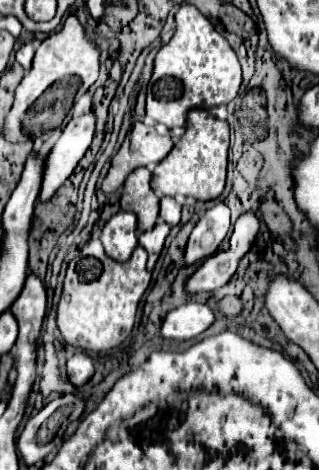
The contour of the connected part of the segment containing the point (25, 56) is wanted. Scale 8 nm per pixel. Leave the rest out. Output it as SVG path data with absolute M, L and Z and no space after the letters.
M24 43L24 45L18 49L18 53L16 53L16 61L22 63L22 65L26 67L26 71L28 71L30 65L32 65L32 59L34 59L34 45L32 45L32 43Z

